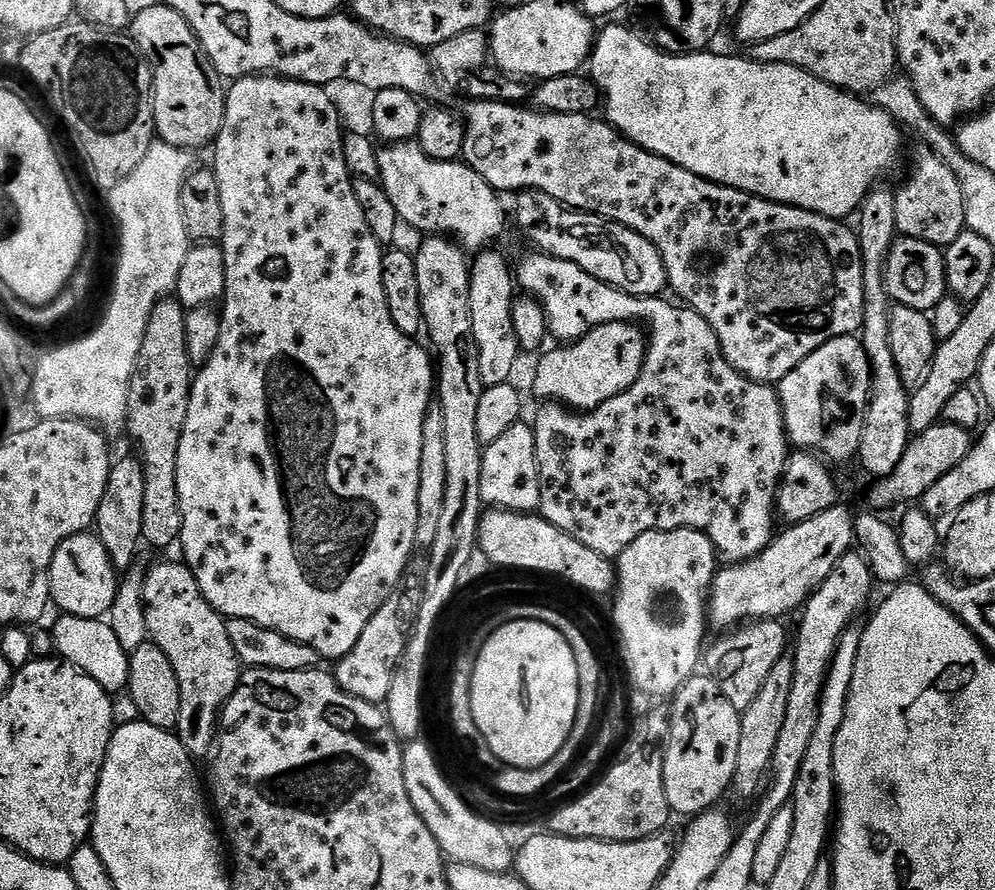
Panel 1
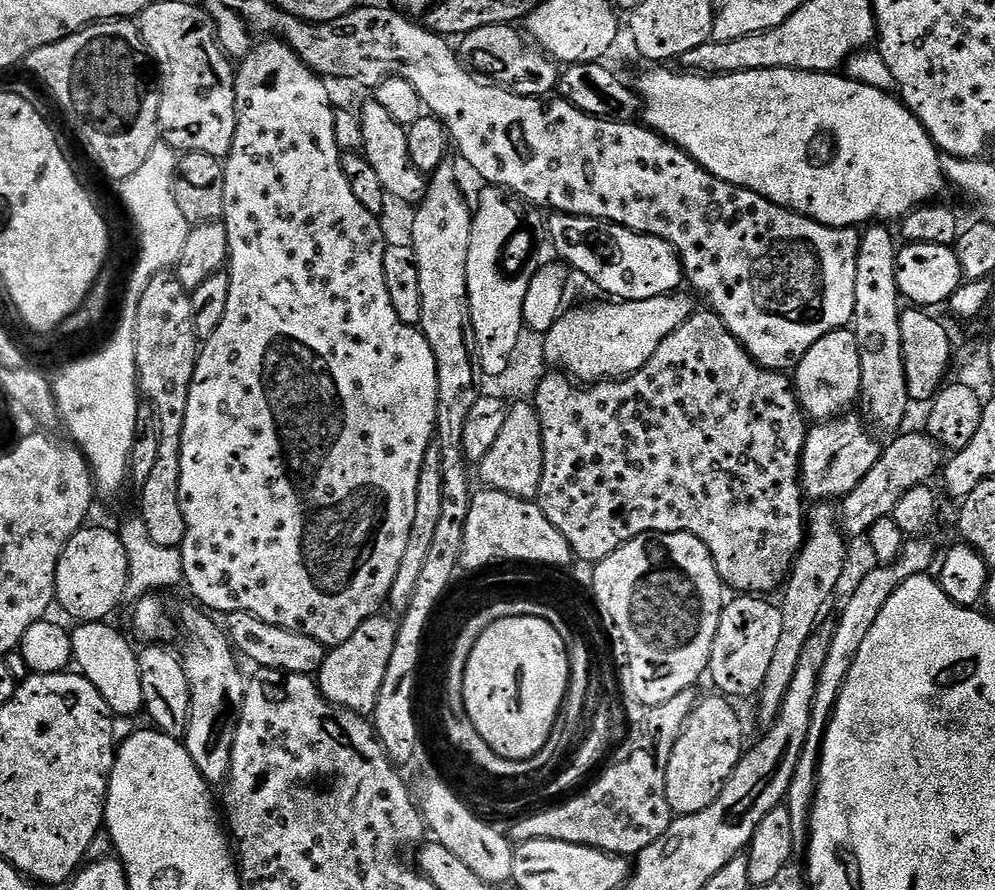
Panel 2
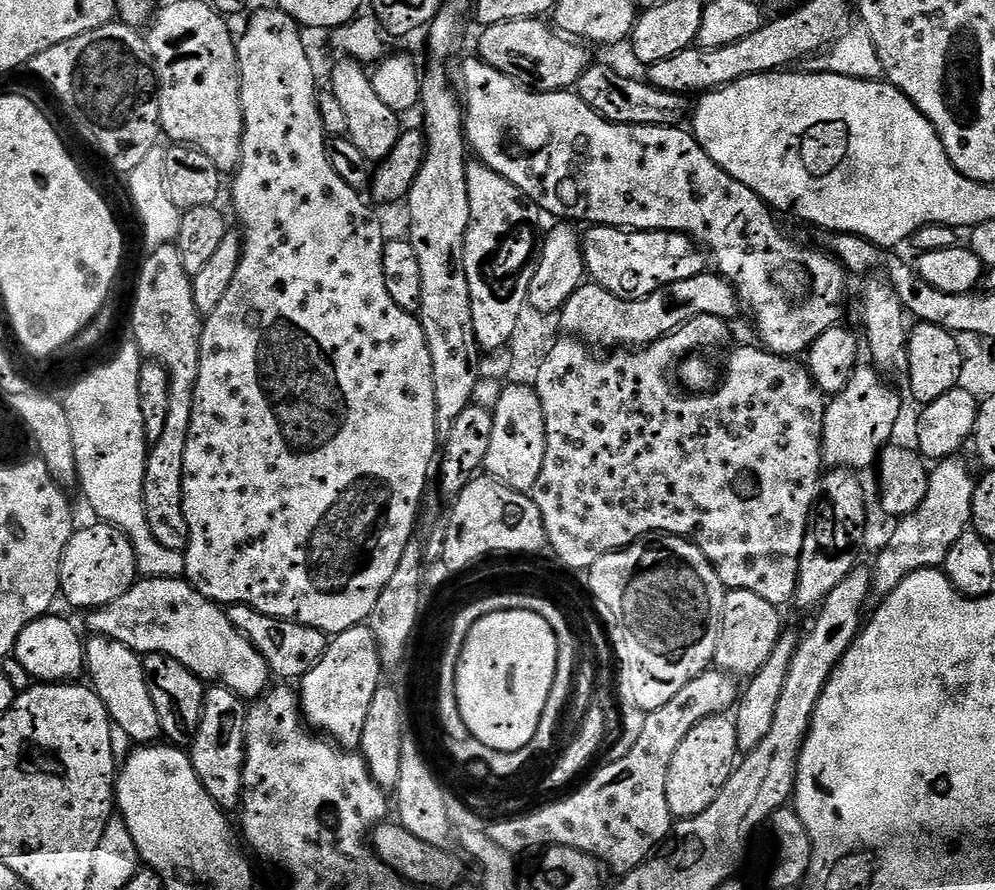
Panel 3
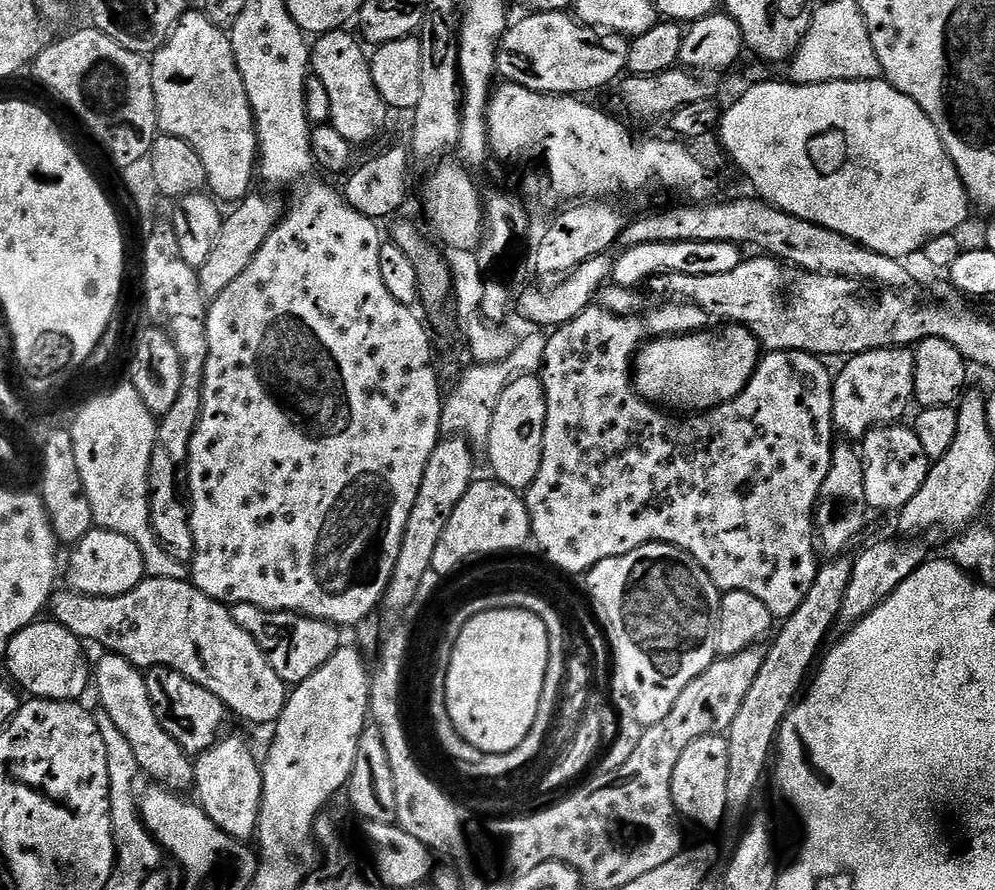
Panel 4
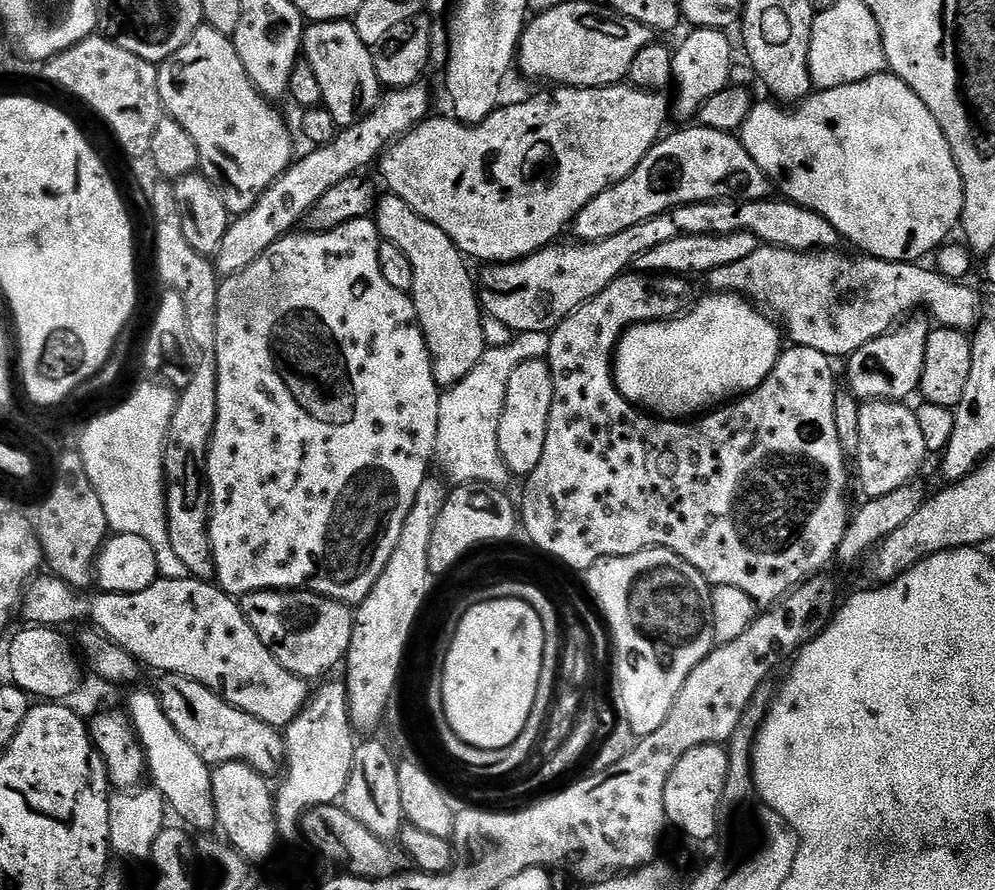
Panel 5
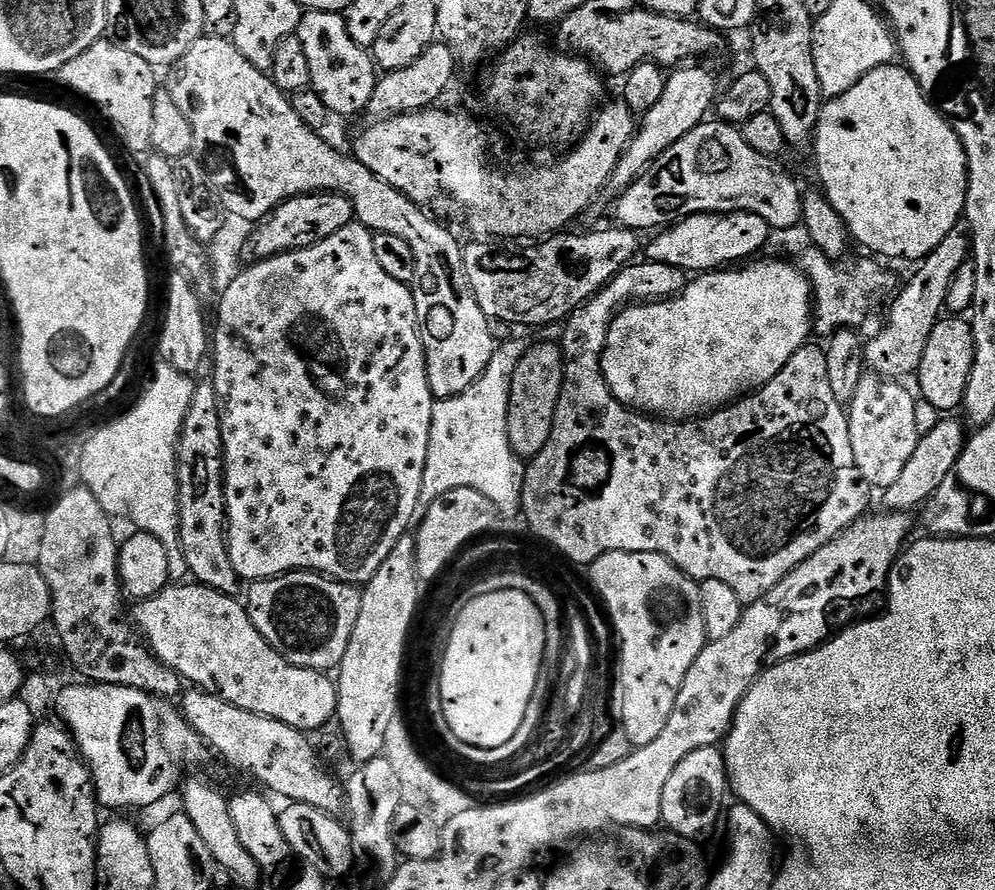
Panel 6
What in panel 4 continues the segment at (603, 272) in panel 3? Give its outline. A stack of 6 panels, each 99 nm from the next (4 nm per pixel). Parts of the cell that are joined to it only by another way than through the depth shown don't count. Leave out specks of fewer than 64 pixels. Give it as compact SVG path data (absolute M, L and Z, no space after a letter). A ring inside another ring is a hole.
M650 242L642 246L624 248L621 256L618 255L612 262L612 280L621 284L623 288L639 289L643 280L648 280L651 276L656 276L659 272L672 272L676 276L689 276L690 274L727 274L729 270L734 270L742 259L742 248L739 244L730 242Z

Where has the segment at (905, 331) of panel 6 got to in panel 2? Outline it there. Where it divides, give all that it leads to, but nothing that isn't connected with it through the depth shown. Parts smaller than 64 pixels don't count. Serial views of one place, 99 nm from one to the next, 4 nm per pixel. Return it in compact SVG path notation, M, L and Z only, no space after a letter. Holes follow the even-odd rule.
M846 414L827 422L822 422L807 431L801 460L801 488L805 497L814 502L830 502L848 496L874 468L880 457L881 445L862 427L861 420Z

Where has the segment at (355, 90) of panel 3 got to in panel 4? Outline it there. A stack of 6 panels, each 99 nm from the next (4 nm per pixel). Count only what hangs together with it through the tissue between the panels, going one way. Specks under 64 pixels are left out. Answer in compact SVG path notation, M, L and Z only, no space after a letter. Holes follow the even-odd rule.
M348 30L317 35L310 48L310 68L314 75L322 78L330 93L330 122L334 130L338 130L338 134L342 134L342 138L354 146L360 146L374 139L387 126L390 109L378 94L378 86L374 86L374 78L370 74L370 56L367 51L364 53L365 45L353 36Z

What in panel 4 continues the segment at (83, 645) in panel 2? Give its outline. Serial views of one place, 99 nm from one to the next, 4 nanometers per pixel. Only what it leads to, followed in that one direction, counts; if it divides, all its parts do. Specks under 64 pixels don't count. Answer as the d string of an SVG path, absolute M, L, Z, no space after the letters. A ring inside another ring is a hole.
M104 654L104 657L100 660L100 665L97 666L96 664L94 668L94 692L95 690L100 695L99 707L110 714L118 729L122 730L123 736L130 742L130 747L134 750L137 762L140 763L141 773L147 774L149 772L154 779L160 780L156 782L170 790L191 789L195 785L196 769L193 757L184 752L182 746L178 746L178 742L174 742L174 738L170 738L170 734L166 734L166 730L158 722L158 714L150 702L148 681L141 669L134 667L126 658L115 654Z

